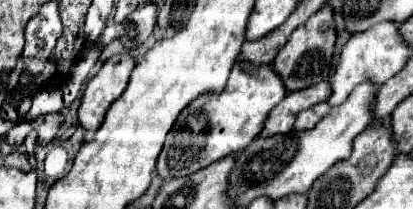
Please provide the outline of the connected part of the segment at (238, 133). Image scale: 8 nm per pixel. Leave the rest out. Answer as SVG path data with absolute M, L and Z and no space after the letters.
M237 61L231 69L229 81L221 93L205 93L191 101L189 107L181 111L173 129L169 131L163 151L159 153L157 173L163 179L185 177L197 169L203 169L221 157L239 153L245 149L263 129L269 113L287 95L281 75L271 63L253 65L249 61Z

